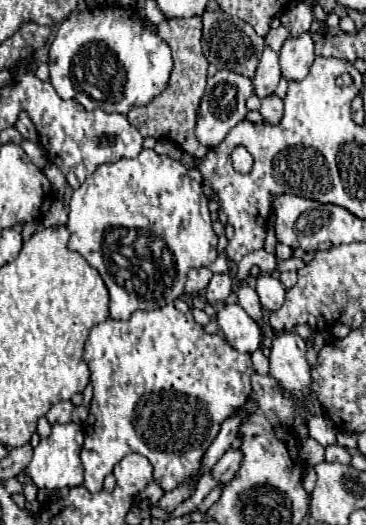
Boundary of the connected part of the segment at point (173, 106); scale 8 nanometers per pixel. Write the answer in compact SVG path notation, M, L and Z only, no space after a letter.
M201 17L166 19L154 27L154 33L160 35L172 49L174 69L172 69L166 89L158 97L154 97L150 103L132 107L126 117L142 133L142 137L154 137L158 141L172 141L182 151L194 155L196 159L204 159L204 155L208 153L208 147L204 147L194 135L196 121L198 121L198 107L206 89L206 69L208 69L208 61L200 47Z

